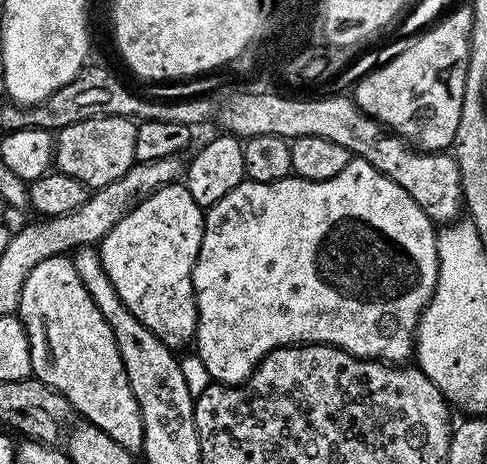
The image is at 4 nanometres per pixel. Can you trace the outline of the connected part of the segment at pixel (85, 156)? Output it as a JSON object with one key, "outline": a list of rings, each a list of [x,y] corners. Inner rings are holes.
{"outline":[[[95,117],[82,119],[82,123],[70,123],[70,127],[55,134],[55,168],[66,175],[74,175],[74,179],[87,185],[89,190],[114,183],[114,179],[126,175],[137,162],[134,151],[136,126],[137,122],[131,117]]]}

